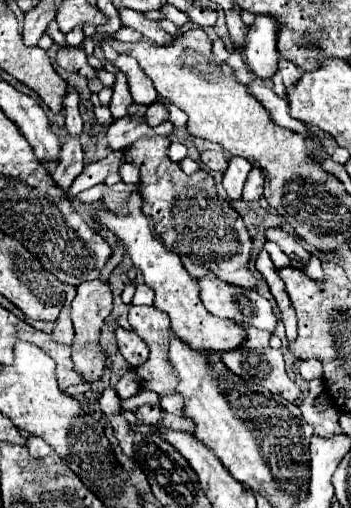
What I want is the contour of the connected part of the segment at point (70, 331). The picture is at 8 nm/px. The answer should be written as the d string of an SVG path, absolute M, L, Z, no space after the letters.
M66 286L66 304L60 310L60 316L56 320L56 328L52 330L52 338L56 338L56 342L60 344L72 344L74 340L74 328L72 328L72 320L70 320L71 302L76 296L75 288Z

